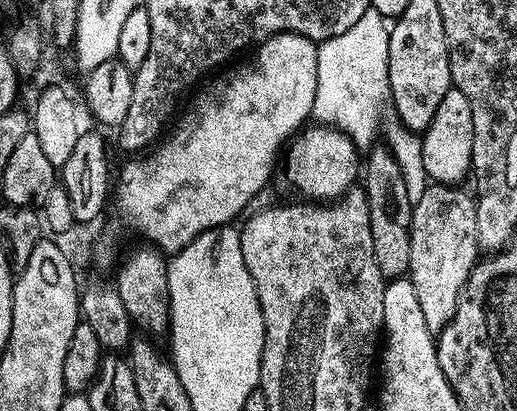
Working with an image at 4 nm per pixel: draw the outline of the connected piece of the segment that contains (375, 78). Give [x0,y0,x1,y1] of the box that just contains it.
[311,18,391,150]

